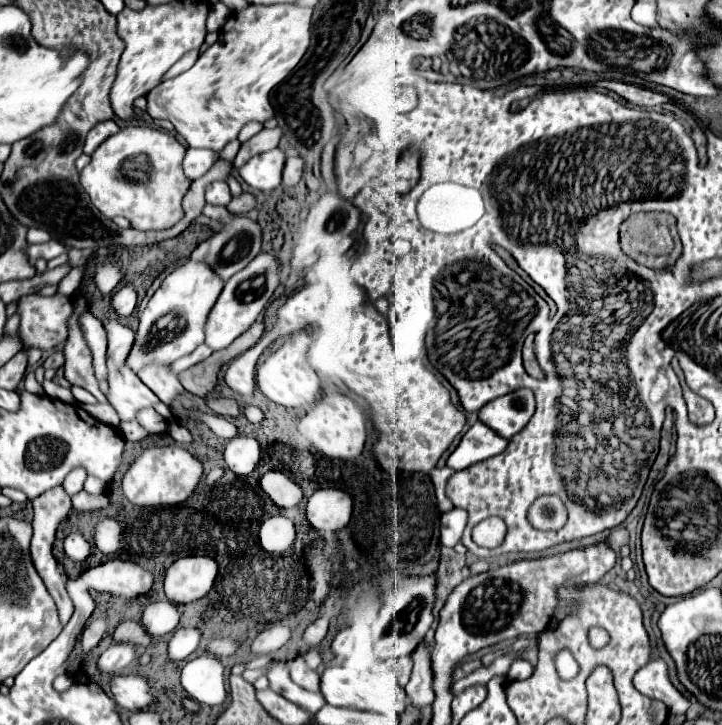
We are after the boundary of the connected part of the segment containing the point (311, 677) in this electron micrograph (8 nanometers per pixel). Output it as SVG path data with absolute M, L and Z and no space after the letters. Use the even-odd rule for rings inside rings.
M297 657L293 661L289 661L289 669L291 669L291 679L307 689L307 691L319 691L319 673L309 669L303 661L303 657Z

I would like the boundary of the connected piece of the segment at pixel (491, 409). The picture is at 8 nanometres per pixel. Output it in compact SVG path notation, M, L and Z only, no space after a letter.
M515 389L503 397L497 397L481 407L479 419L497 431L501 437L511 439L519 429L527 425L535 413L535 395L531 389Z

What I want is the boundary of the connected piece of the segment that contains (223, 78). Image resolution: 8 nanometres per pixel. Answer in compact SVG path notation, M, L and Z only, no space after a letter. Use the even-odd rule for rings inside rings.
M249 5L243 11L231 13L219 33L219 41L211 45L203 55L199 55L197 63L189 71L181 73L175 79L159 83L147 93L147 113L153 119L169 119L175 125L175 131L183 135L191 147L207 147L219 153L229 141L239 135L245 123L263 123L275 115L269 93L297 67L297 63L309 49L311 13L311 7L297 5Z

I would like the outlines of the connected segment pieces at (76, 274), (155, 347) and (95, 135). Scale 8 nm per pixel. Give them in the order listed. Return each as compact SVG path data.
M73 267L65 277L63 277L63 281L59 283L59 293L61 295L73 295L75 291L77 291L77 287L81 285L81 279L83 279L83 269L79 269L79 267Z
M187 259L183 265L177 265L161 281L161 287L139 315L139 329L133 349L127 357L127 365L133 371L139 371L149 363L173 363L175 359L197 349L205 339L205 323L221 289L223 281L215 275L215 271L211 271L211 267L207 267L207 263L195 263L193 259Z
M103 121L103 123L97 123L89 135L87 135L87 141L85 141L85 153L91 155L95 151L95 147L99 147L99 143L103 143L105 139L109 139L111 135L115 135L115 131L119 131L119 125L115 121Z

